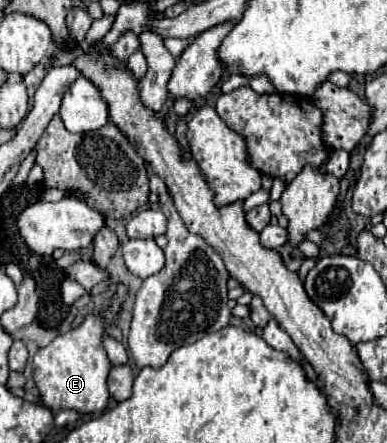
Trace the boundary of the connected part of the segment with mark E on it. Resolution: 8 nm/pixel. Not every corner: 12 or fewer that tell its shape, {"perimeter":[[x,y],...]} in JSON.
{"perimeter":[[95,314],[33,358],[41,404],[103,412],[115,336]]}

